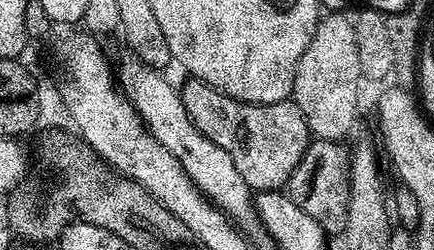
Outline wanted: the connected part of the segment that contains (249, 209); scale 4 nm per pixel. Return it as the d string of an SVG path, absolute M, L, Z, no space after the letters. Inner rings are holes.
M128 60L121 67L116 67L115 78L125 98L133 105L135 112L145 123L145 127L175 156L190 180L201 190L201 193L216 204L242 231L255 232L261 230L261 221L257 218L254 191L249 189L247 180L239 176L239 168L231 161L231 156L215 144L215 140L207 140L199 128L187 116L187 108L183 108L183 100L176 85L172 86L160 70L152 70L136 60Z

